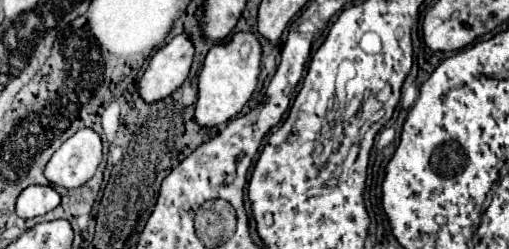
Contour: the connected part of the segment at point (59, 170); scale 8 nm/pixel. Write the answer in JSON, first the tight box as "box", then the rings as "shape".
{"box":[46,129,102,189],"shape":[[[92,129],[74,133],[46,163],[46,179],[52,185],[76,189],[88,183],[102,161],[102,141]]]}

